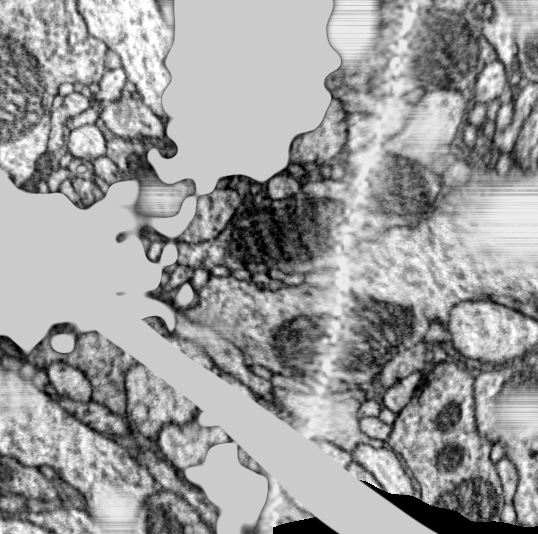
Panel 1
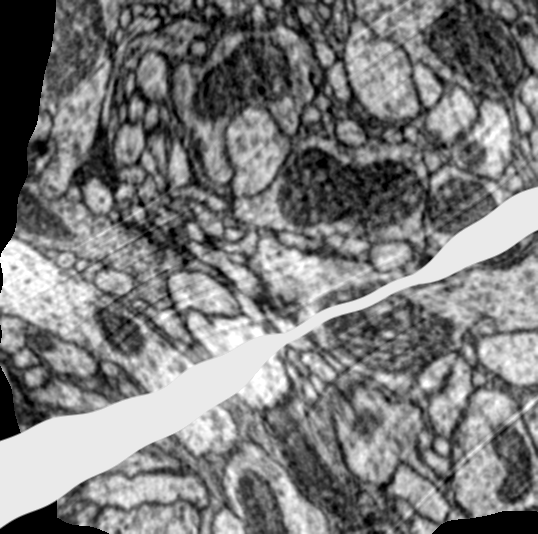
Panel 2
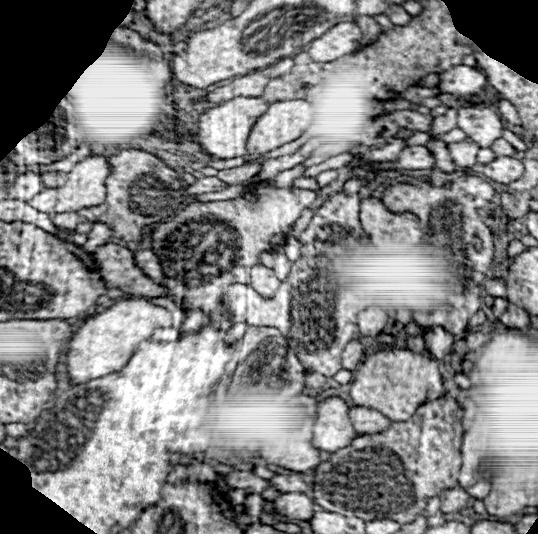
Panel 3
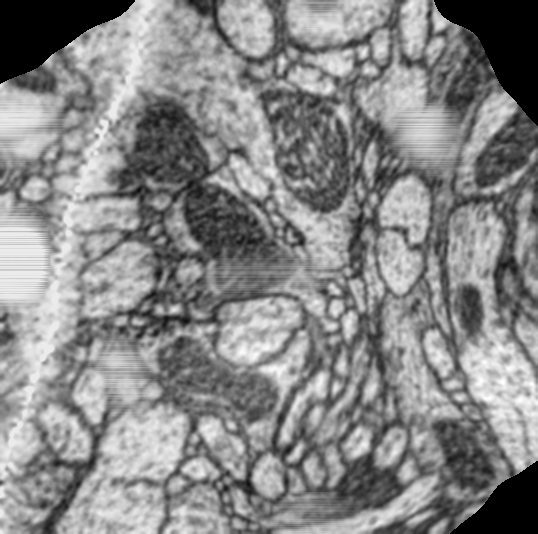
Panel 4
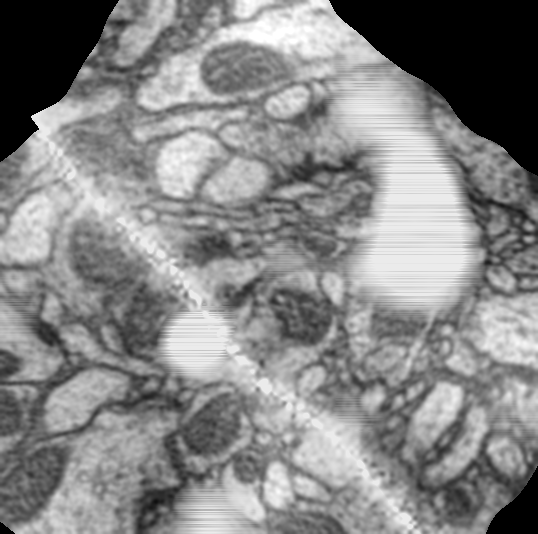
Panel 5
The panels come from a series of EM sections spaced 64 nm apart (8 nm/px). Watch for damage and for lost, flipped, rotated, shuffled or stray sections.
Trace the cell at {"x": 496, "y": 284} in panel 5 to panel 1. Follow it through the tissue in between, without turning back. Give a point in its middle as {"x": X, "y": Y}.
{"x": 113, "y": 85}

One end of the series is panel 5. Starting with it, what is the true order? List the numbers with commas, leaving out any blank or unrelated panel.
5, 3, 2, 4, 1

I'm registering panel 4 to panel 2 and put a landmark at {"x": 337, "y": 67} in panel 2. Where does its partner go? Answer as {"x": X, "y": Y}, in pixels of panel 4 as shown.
{"x": 136, "y": 312}

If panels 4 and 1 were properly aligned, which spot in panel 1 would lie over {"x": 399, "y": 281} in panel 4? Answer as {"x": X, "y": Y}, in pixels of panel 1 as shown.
{"x": 140, "y": 378}

